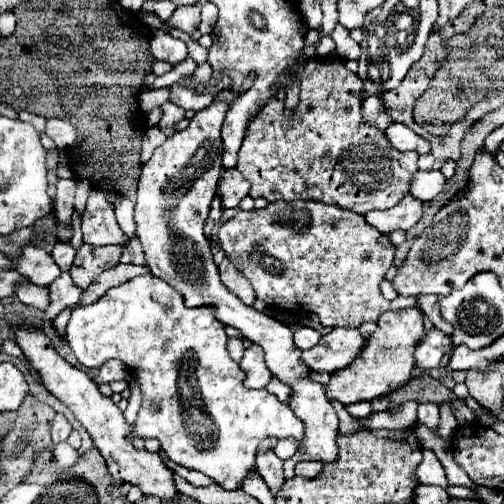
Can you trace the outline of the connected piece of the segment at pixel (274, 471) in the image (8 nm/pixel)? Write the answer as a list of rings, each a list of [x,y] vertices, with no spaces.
[[[265,451],[257,455],[257,469],[259,475],[265,479],[267,487],[271,489],[271,493],[279,493],[285,477],[283,477],[283,461],[273,453],[273,451]]]

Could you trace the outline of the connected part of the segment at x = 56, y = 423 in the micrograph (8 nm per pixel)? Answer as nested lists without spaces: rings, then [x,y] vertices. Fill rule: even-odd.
[[[57,413],[55,419],[53,419],[53,427],[51,427],[51,439],[53,439],[53,443],[67,441],[69,435],[71,435],[71,423],[67,421],[67,417],[63,413]]]

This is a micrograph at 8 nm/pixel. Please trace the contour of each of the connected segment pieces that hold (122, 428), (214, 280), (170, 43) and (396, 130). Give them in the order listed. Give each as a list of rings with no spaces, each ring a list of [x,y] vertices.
[[[15,329],[17,345],[23,349],[25,357],[31,361],[31,365],[39,371],[43,385],[49,393],[53,393],[61,403],[65,403],[73,415],[81,421],[81,425],[91,435],[95,447],[107,461],[109,475],[115,481],[127,481],[131,485],[137,485],[143,495],[153,495],[165,501],[175,501],[179,497],[179,491],[173,481],[173,471],[163,463],[159,453],[151,453],[147,449],[137,449],[127,437],[129,437],[129,423],[125,421],[119,407],[105,395],[99,393],[99,387],[93,383],[93,379],[75,367],[71,367],[65,359],[61,359],[55,349],[51,347],[51,341],[41,331],[29,331],[29,329]]]
[[[211,103],[207,109],[197,111],[187,129],[173,133],[153,151],[151,159],[143,163],[135,203],[137,235],[145,235],[145,257],[151,273],[163,277],[173,289],[177,289],[187,307],[213,307],[217,321],[239,329],[243,337],[263,347],[269,371],[291,387],[293,393],[289,407],[305,425],[305,435],[295,455],[299,461],[331,463],[337,457],[339,419],[331,403],[327,403],[323,385],[309,379],[311,371],[301,363],[301,351],[295,347],[293,331],[287,325],[255,311],[227,291],[219,279],[217,265],[213,263],[213,253],[203,231],[223,167],[221,125],[227,109],[227,103]]]
[[[155,31],[151,37],[151,51],[155,59],[167,61],[171,65],[177,65],[187,57],[187,47],[183,43],[175,45],[175,37],[171,37],[165,31]]]
[[[391,123],[385,129],[385,135],[393,143],[393,147],[399,151],[415,151],[415,153],[423,155],[423,153],[429,153],[429,149],[431,149],[427,139],[419,137],[415,131],[411,131],[403,123]]]

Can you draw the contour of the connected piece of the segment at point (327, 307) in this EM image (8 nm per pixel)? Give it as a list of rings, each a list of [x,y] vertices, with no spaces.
[[[275,201],[269,203],[265,209],[253,209],[253,211],[239,211],[233,219],[229,219],[227,223],[221,225],[219,229],[219,241],[221,241],[221,249],[225,251],[225,255],[231,259],[231,263],[251,281],[257,299],[265,301],[271,307],[277,309],[293,309],[293,311],[305,311],[305,313],[315,313],[321,319],[323,327],[343,327],[343,329],[353,329],[359,327],[363,321],[377,321],[377,317],[385,311],[397,311],[401,307],[417,307],[417,299],[395,299],[395,301],[387,301],[381,291],[379,291],[379,283],[383,281],[383,275],[387,273],[387,269],[393,263],[393,255],[395,249],[391,245],[381,245],[379,241],[381,233],[377,229],[373,229],[371,225],[365,223],[365,219],[353,211],[335,207],[335,205],[327,205],[327,203],[319,203],[319,201]]]

